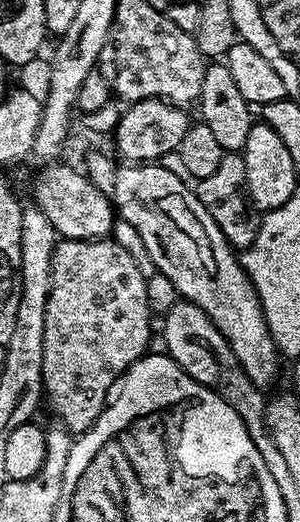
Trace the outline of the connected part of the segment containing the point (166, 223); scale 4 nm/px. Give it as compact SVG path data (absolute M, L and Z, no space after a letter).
M104 154L88 155L86 166L84 165L86 177L110 199L117 217L132 224L132 228L140 232L140 240L144 240L144 248L148 248L148 256L154 261L155 271L169 278L185 301L196 304L206 313L208 320L216 324L224 340L228 340L248 380L252 380L260 388L266 388L278 374L280 351L274 345L274 338L262 311L262 301L258 298L252 280L246 274L234 247L224 240L224 232L216 228L216 220L208 216L208 208L200 204L197 193L191 187L190 190L186 187L187 179L176 176L165 164L119 164L111 158Z

